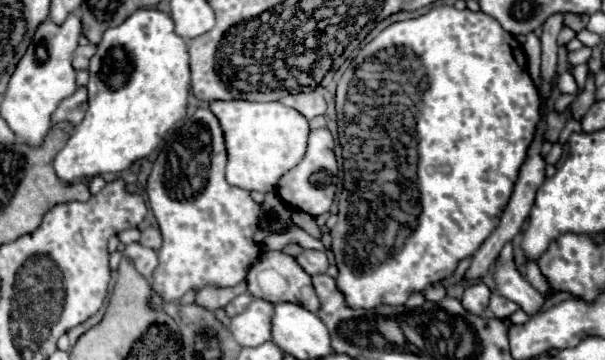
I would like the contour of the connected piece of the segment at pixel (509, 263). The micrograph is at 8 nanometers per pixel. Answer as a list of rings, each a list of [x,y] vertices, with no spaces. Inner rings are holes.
[[[508,242],[502,252],[500,258],[494,266],[494,282],[496,282],[496,292],[502,294],[504,298],[516,302],[526,314],[536,314],[538,308],[544,304],[544,296],[532,288],[532,284],[528,284],[520,270],[514,264],[514,252],[512,252],[512,244]]]

